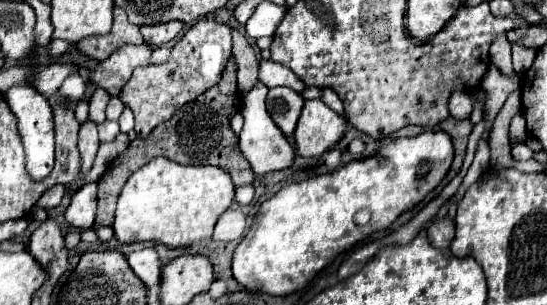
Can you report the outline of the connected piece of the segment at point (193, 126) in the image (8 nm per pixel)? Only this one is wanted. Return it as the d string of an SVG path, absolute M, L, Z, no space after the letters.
M231 57L221 81L209 89L207 93L199 95L195 101L183 105L169 121L155 127L155 131L149 137L137 137L129 143L129 147L107 167L103 177L99 179L99 207L97 207L97 225L113 225L113 215L117 207L119 193L127 179L143 167L147 161L155 157L167 157L175 163L183 165L215 165L225 169L235 185L251 185L255 181L255 173L249 167L247 159L239 151L239 137L233 133L229 119L241 109L241 95L237 91L237 65Z

